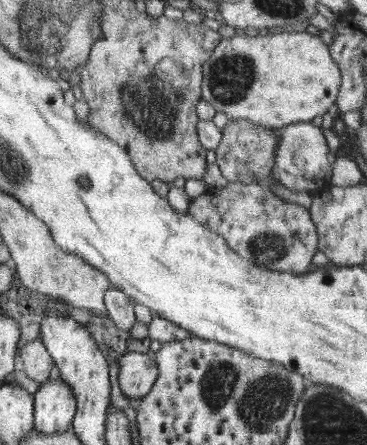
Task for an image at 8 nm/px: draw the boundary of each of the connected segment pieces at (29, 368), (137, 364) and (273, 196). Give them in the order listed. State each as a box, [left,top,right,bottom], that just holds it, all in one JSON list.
[[20,335,55,384],[119,352,160,399],[187,182,320,275]]

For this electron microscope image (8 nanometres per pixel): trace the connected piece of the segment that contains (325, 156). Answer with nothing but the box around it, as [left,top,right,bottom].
[271,122,337,193]

